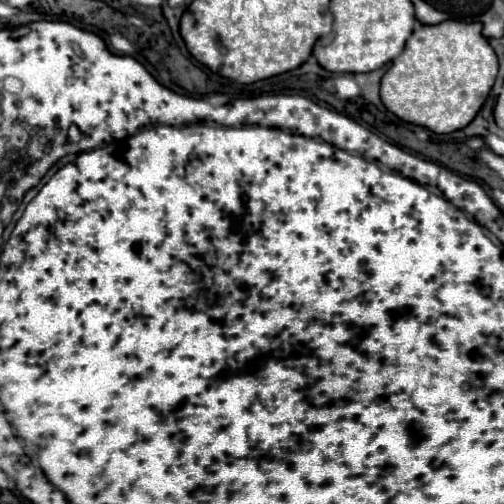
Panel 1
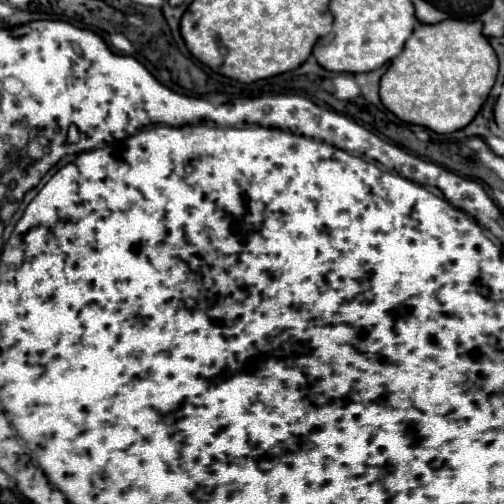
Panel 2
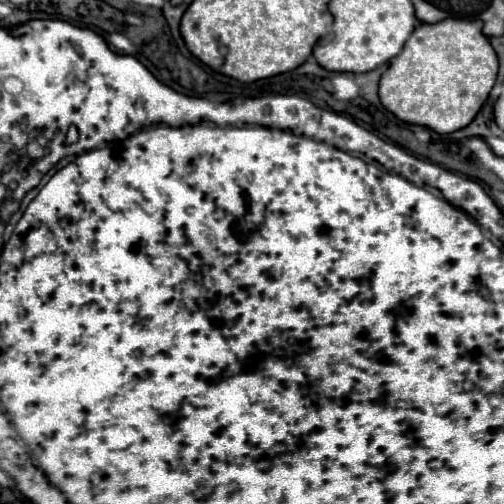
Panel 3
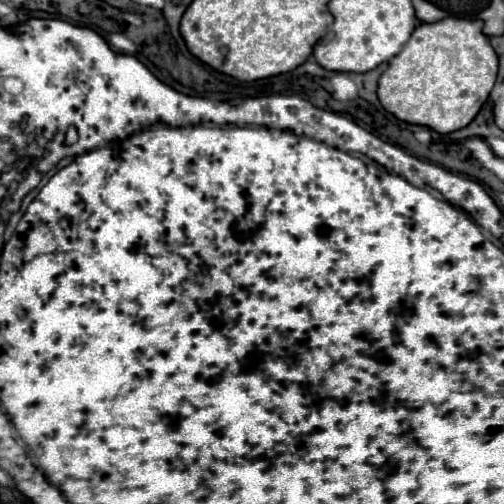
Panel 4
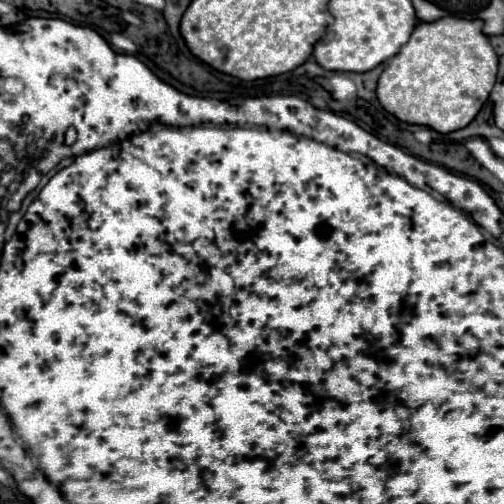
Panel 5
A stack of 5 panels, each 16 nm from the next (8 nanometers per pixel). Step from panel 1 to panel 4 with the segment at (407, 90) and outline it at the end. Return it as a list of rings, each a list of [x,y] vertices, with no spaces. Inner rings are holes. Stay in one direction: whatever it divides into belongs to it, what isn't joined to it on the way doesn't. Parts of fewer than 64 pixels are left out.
[[[448,16],[432,24],[422,22],[414,28],[410,40],[404,44],[400,54],[388,60],[388,68],[378,80],[378,100],[390,114],[394,114],[402,122],[428,126],[438,134],[450,134],[468,126],[474,120],[482,104],[488,100],[497,74],[498,56],[490,46],[488,36],[484,36],[482,32],[482,20],[462,20]]]

